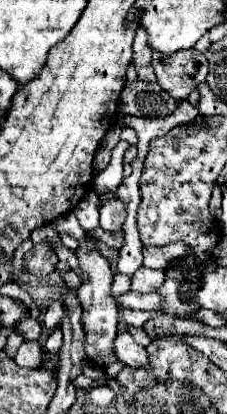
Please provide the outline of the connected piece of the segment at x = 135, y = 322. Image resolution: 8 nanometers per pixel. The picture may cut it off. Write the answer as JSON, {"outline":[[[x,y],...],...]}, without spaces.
{"outline":[[[122,309],[122,319],[132,325],[132,327],[142,327],[150,317],[156,317],[158,313],[152,311],[132,311],[132,309]]]}

